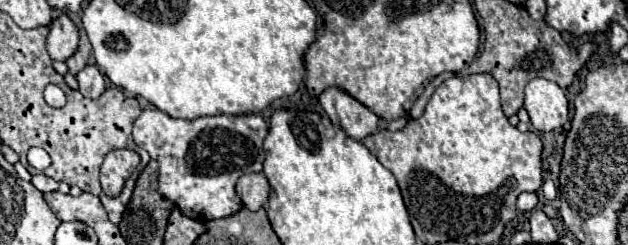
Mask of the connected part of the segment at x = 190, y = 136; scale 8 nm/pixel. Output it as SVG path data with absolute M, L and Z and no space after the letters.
M153 105L143 109L138 120L134 122L134 142L160 164L158 192L164 198L172 200L188 218L202 222L236 214L242 208L242 200L238 198L234 186L242 174L262 172L262 162L264 162L262 142L266 138L266 132L268 124L262 120L260 114L230 114L230 116L218 114L194 120L178 120Z

